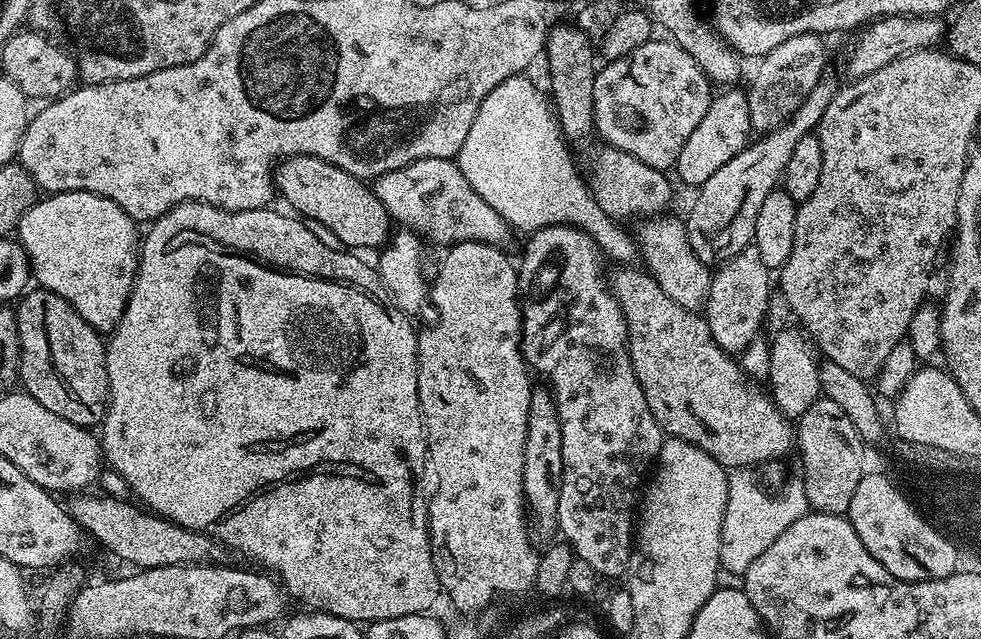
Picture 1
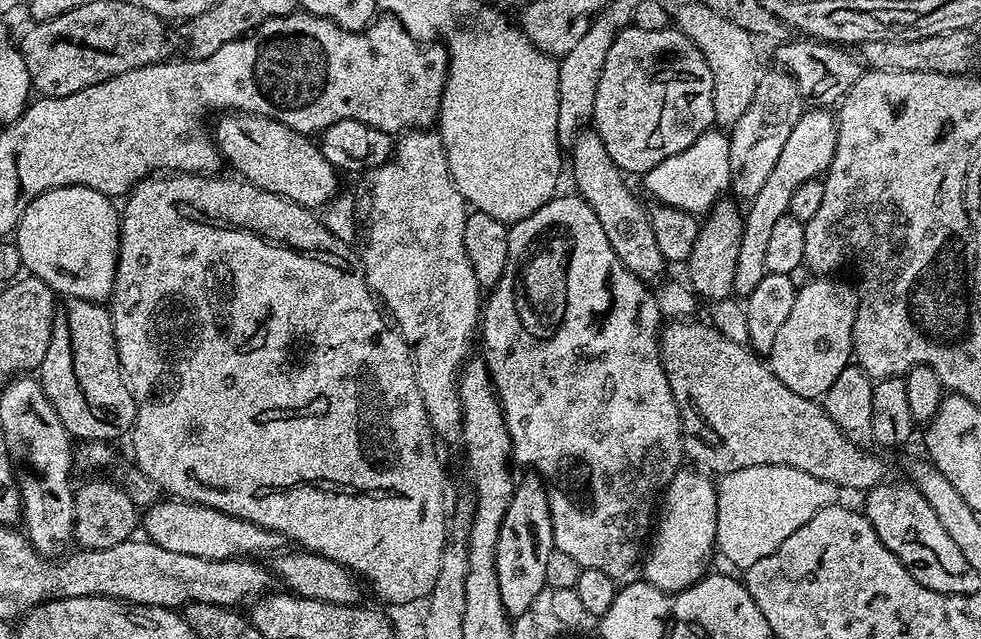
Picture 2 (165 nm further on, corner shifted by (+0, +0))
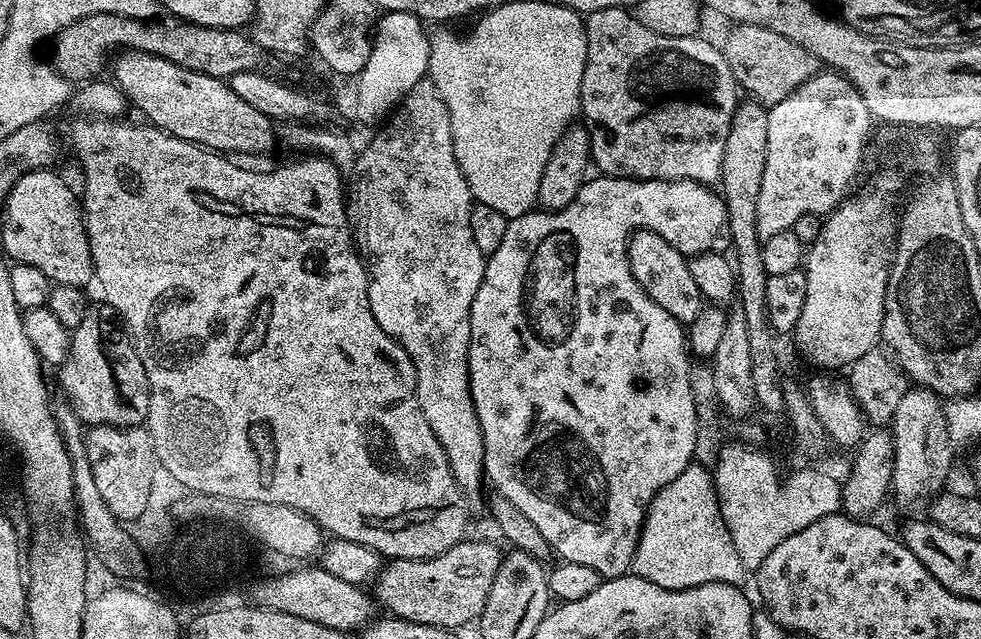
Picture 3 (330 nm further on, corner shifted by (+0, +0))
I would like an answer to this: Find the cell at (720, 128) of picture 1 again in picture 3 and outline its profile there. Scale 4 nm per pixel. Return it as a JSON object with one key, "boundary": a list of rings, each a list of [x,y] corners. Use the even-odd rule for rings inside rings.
{"boundary":[[[596,174],[591,178],[585,179],[584,185],[578,190],[578,194],[574,198],[574,202],[570,202],[570,206],[566,206],[557,212],[546,212],[543,210],[533,210],[522,214],[521,216],[513,216],[508,221],[506,226],[506,235],[502,238],[502,246],[498,246],[498,250],[494,250],[486,260],[484,265],[484,277],[482,278],[482,286],[478,286],[478,294],[474,298],[474,306],[470,310],[470,350],[468,351],[468,373],[470,374],[470,390],[472,391],[472,401],[474,402],[474,410],[478,414],[478,422],[482,426],[482,438],[484,439],[484,474],[489,485],[493,484],[496,487],[495,491],[499,495],[505,496],[514,506],[518,506],[518,510],[522,510],[522,514],[526,514],[526,518],[530,518],[530,522],[534,522],[534,526],[538,526],[538,531],[542,534],[542,538],[546,538],[546,542],[550,542],[553,553],[561,561],[569,560],[570,562],[578,562],[582,566],[590,566],[594,570],[598,570],[601,578],[611,578],[613,576],[629,575],[630,569],[633,567],[635,558],[635,550],[639,544],[640,532],[643,530],[644,519],[647,518],[648,507],[651,505],[653,498],[668,483],[674,478],[678,478],[684,470],[693,463],[695,454],[696,431],[700,423],[697,420],[697,408],[690,386],[690,349],[688,347],[688,338],[686,335],[685,325],[679,324],[670,314],[666,314],[666,310],[662,310],[662,306],[658,306],[658,302],[654,302],[654,298],[650,298],[650,294],[646,294],[646,290],[642,290],[642,286],[638,286],[638,282],[634,278],[634,274],[630,270],[630,258],[628,257],[628,240],[632,233],[640,231],[641,228],[650,230],[654,234],[658,234],[662,238],[666,238],[666,242],[670,242],[670,246],[681,250],[690,250],[692,256],[703,256],[706,252],[723,252],[727,253],[732,248],[732,235],[730,234],[730,214],[724,205],[723,195],[715,187],[707,184],[699,184],[697,180],[631,180],[625,176],[606,176]]]}

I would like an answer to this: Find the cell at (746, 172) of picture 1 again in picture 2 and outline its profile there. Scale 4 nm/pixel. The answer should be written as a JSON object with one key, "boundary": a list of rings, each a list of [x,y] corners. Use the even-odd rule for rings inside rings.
{"boundary":[[[732,198],[717,200],[715,208],[703,217],[698,238],[694,238],[694,250],[690,250],[690,258],[686,261],[686,280],[697,297],[709,296],[709,301],[715,302],[727,300],[733,295],[734,266],[738,266],[743,229],[741,205]]]}

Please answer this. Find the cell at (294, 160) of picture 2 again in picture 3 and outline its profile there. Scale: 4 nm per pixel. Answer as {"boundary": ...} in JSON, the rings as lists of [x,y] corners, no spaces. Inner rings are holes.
{"boundary":[[[124,50],[111,61],[110,73],[125,101],[141,112],[143,119],[153,128],[161,128],[172,136],[189,140],[191,144],[199,144],[202,148],[211,148],[221,154],[236,154],[232,152],[268,152],[272,143],[277,143],[277,133],[273,121],[269,120],[262,110],[254,110],[250,102],[242,102],[238,94],[234,94],[231,83],[219,80],[206,74],[198,74],[189,68],[178,66],[161,56],[151,56],[145,52]]]}

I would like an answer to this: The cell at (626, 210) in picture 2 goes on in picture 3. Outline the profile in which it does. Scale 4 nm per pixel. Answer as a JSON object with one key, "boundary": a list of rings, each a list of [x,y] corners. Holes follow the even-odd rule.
{"boundary":[[[641,228],[640,231],[632,233],[628,240],[628,257],[630,270],[638,286],[642,286],[642,290],[646,290],[646,294],[650,294],[650,298],[654,298],[654,302],[658,302],[658,306],[666,310],[666,314],[670,314],[679,324],[685,326],[698,318],[698,314],[706,306],[706,301],[698,290],[698,282],[694,282],[694,274],[690,274],[689,257],[681,249],[670,246],[666,238]]]}

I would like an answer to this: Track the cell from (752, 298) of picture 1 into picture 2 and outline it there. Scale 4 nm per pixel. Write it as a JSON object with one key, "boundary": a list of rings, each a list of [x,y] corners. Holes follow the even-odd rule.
{"boundary":[[[828,110],[805,111],[791,131],[786,146],[782,146],[782,154],[778,154],[778,162],[774,162],[774,170],[770,173],[770,178],[766,178],[766,186],[758,190],[758,194],[750,201],[743,213],[742,246],[738,250],[738,266],[734,266],[732,287],[737,297],[748,297],[754,290],[754,286],[762,282],[766,272],[766,246],[770,233],[774,231],[774,222],[788,215],[790,198],[794,198],[794,190],[798,190],[802,182],[823,177],[827,173],[830,162],[834,158],[835,145],[835,115]]]}

